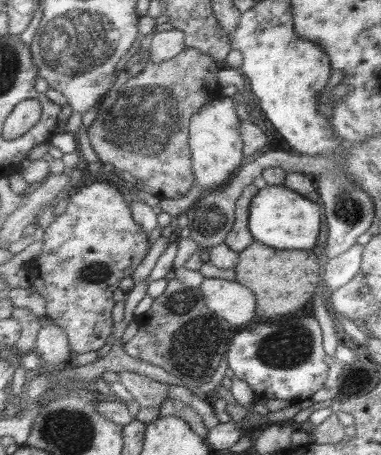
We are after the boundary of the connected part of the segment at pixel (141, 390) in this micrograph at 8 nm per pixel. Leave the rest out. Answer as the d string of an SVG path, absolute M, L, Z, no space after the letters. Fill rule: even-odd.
M119 371L116 373L119 375L119 381L140 404L140 410L135 418L147 424L161 415L159 409L161 403L168 397L170 385L157 382L136 372Z

